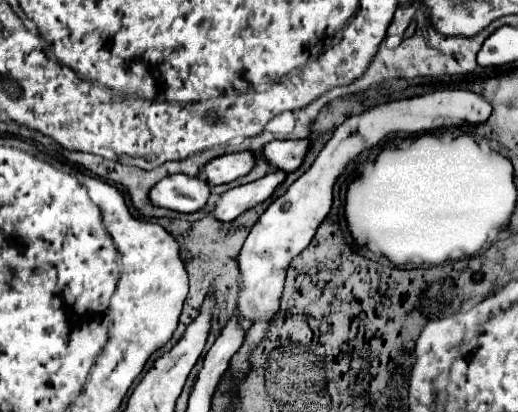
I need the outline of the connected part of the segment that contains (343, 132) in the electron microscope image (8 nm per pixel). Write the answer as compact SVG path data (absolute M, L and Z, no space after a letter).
M438 90L438 92L430 92L424 96L416 96L416 98L404 98L404 100L378 104L362 114L350 116L344 124L336 128L334 136L318 154L314 164L286 190L286 194L276 198L268 206L268 210L260 216L260 220L254 224L238 256L242 290L238 294L236 312L240 316L248 316L250 320L254 320L254 324L250 332L246 334L242 348L230 360L234 382L244 378L248 370L246 356L250 354L250 348L262 340L262 336L268 330L268 322L272 314L276 314L280 308L282 284L284 284L284 276L290 266L290 260L298 256L310 244L310 240L316 234L316 228L328 216L332 208L332 200L334 200L334 184L338 176L346 170L346 166L354 162L364 150L380 144L392 134L400 134L400 132L416 134L416 132L430 132L430 130L448 128L448 126L480 124L490 116L490 112L492 112L492 106L480 94L474 94L468 90Z

